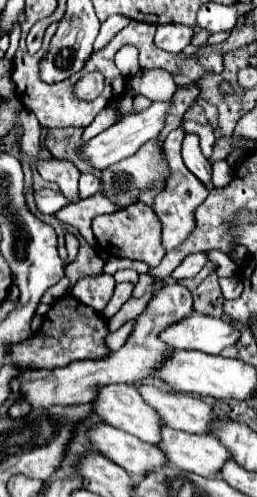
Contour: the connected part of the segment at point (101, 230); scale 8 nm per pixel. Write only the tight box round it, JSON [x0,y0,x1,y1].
[92,202,166,268]

